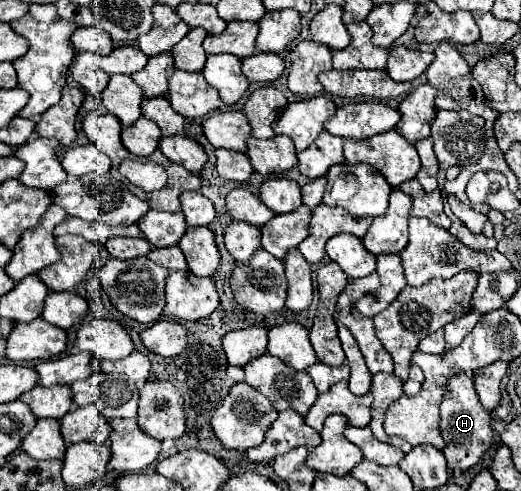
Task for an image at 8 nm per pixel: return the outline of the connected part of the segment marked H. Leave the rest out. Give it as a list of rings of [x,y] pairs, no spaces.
[[[464,373],[452,377],[448,391],[450,393],[448,397],[444,397],[442,403],[442,437],[446,441],[444,455],[452,471],[466,471],[474,467],[482,459],[482,455],[492,447],[492,439],[494,439],[492,417],[478,401],[472,377]]]

